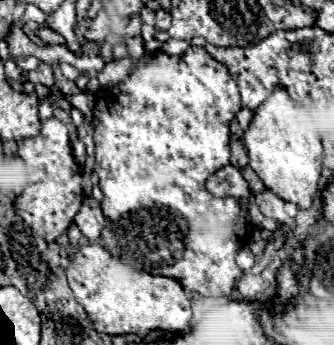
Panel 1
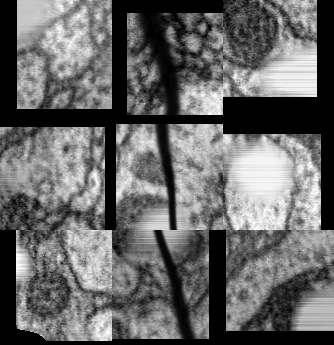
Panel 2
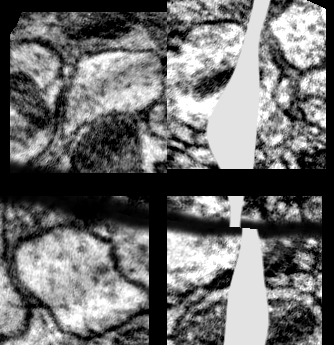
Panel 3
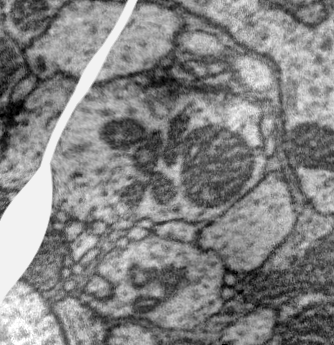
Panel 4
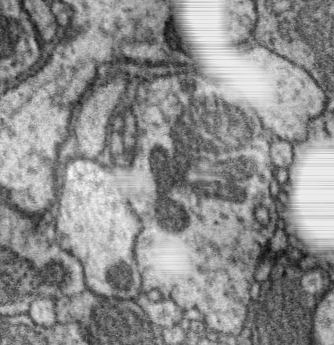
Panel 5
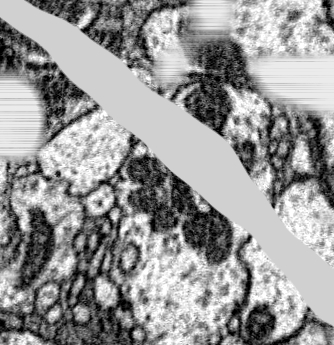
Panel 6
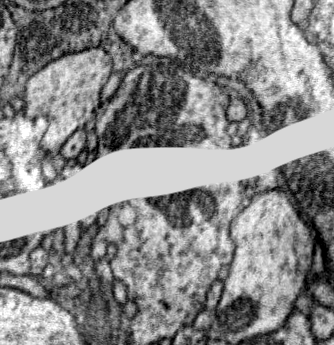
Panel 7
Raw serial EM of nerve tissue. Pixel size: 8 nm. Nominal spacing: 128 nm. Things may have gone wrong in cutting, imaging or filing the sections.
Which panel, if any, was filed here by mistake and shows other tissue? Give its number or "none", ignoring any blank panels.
none

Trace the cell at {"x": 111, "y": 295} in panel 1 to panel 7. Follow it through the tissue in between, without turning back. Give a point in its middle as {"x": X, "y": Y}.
{"x": 70, "y": 89}

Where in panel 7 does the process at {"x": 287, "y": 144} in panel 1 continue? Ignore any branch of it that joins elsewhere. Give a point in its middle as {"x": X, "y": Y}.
{"x": 271, "y": 250}

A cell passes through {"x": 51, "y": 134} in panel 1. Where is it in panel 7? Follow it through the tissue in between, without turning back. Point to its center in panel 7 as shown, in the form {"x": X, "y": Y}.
{"x": 20, "y": 138}

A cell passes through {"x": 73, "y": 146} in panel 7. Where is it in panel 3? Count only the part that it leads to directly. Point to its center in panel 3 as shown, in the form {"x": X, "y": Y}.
{"x": 157, "y": 118}

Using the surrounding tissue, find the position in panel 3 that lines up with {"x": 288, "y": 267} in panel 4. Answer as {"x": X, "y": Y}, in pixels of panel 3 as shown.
{"x": 124, "y": 31}

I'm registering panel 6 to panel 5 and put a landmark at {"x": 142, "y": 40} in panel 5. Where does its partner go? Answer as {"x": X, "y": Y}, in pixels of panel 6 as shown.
{"x": 246, "y": 45}

